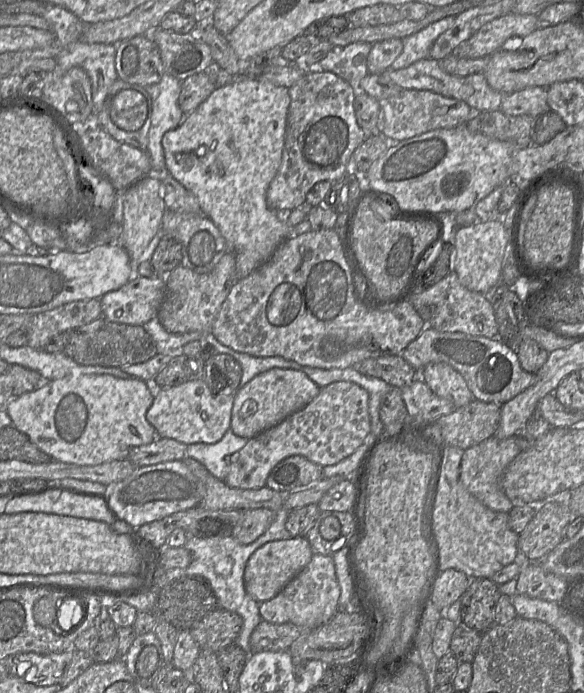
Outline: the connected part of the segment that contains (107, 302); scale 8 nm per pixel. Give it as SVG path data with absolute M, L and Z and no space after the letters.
M135 276L115 291L108 292L100 298L102 317L119 324L143 326L157 317L165 297L165 276Z

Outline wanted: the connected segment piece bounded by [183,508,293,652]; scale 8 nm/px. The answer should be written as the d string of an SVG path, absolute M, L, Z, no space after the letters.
M283 508L275 511L275 519L272 524L251 544L241 544L231 536L210 538L189 537L183 546L192 555L190 565L183 569L184 575L189 577L204 577L207 579L215 593L219 607L234 612L242 618L243 626L234 644L245 652L250 652L250 636L256 626L262 621L259 611L260 602L251 598L245 590L245 567L252 554L266 543L293 538L285 527L288 514L289 511Z

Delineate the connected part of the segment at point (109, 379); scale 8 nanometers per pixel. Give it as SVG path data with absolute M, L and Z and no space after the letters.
M85 374L44 381L32 392L7 403L5 409L13 426L25 433L31 442L53 460L81 466L95 466L114 460L125 460L134 447L152 443L156 429L147 421L146 413L154 401L146 381L133 377Z

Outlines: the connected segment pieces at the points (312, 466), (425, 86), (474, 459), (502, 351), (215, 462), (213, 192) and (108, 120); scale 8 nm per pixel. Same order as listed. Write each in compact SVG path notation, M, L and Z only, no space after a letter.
M293 455L272 469L265 486L278 492L290 492L321 480L322 468L303 456Z
M429 57L420 59L412 63L406 68L402 68L398 70L388 69L384 71L382 74L375 74L375 75L387 75L387 77L391 81L393 81L395 84L397 84L398 86L400 86L401 88L405 90L413 90L413 89L428 90L428 91L432 91L437 94L440 94L442 96L445 96L445 97L462 100L466 102L475 112L487 112L487 111L500 110L500 106L504 98L503 93L496 91L489 86L483 73L470 74L464 77L452 75L452 74L447 73L441 67L441 60L435 60Z
M492 436L464 450L460 465L462 485L487 508L508 513L513 508L513 504L502 490L501 479L507 466L520 452L514 436L506 439Z
M426 327L400 356L418 372L430 363L446 363L463 376L475 399L500 406L535 381L535 374L522 369L516 350L498 338L489 339L461 332L440 332Z
M229 428L222 439L214 444L187 445L186 457L202 463L214 477L224 481L228 474L231 455L242 449L247 441L248 439L235 435Z
M244 79L217 87L181 124L162 137L165 164L175 180L197 198L202 213L218 228L235 256L237 280L266 263L278 246L292 235L292 229L277 218L267 204L267 189L281 165L286 120L290 105L289 88L267 80Z
M117 79L108 91L98 113L98 125L115 140L148 151L148 132L152 119L152 99L147 90Z

